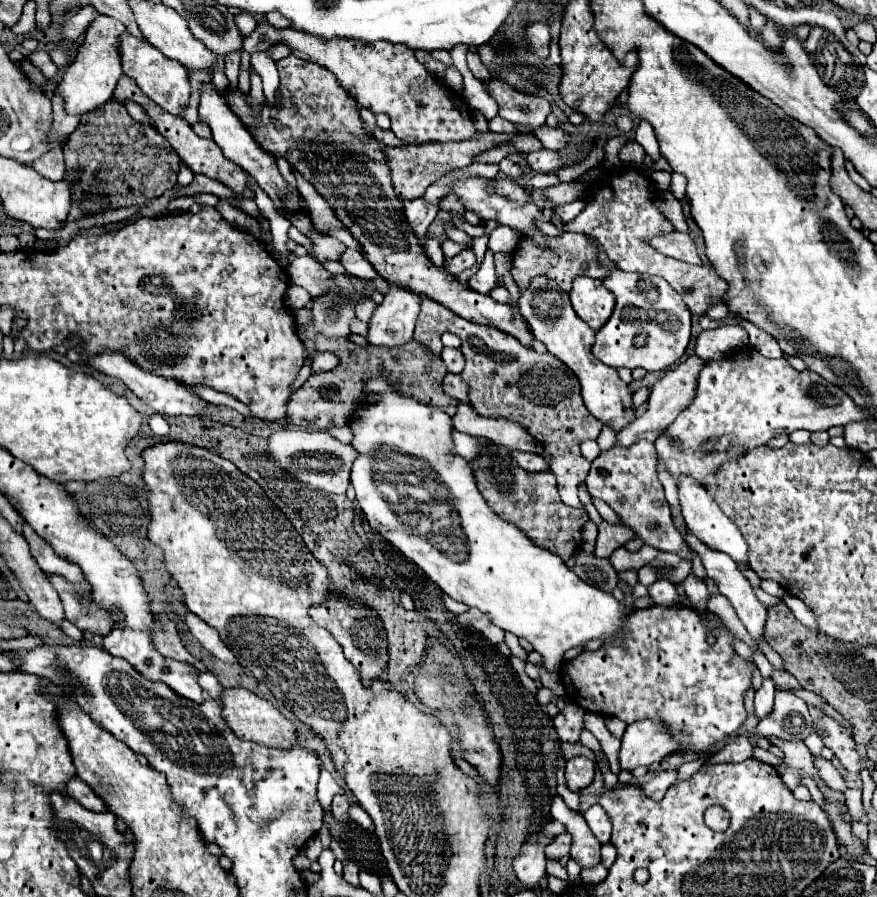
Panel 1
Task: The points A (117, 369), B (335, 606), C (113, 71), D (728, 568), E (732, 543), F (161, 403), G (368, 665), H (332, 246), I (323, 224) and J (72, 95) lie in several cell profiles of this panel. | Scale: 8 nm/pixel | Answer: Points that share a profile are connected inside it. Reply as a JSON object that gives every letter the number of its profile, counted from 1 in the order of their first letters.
{"A":1,"B":2,"C":3,"D":4,"E":5,"F":1,"G":2,"H":6,"I":7,"J":3}

